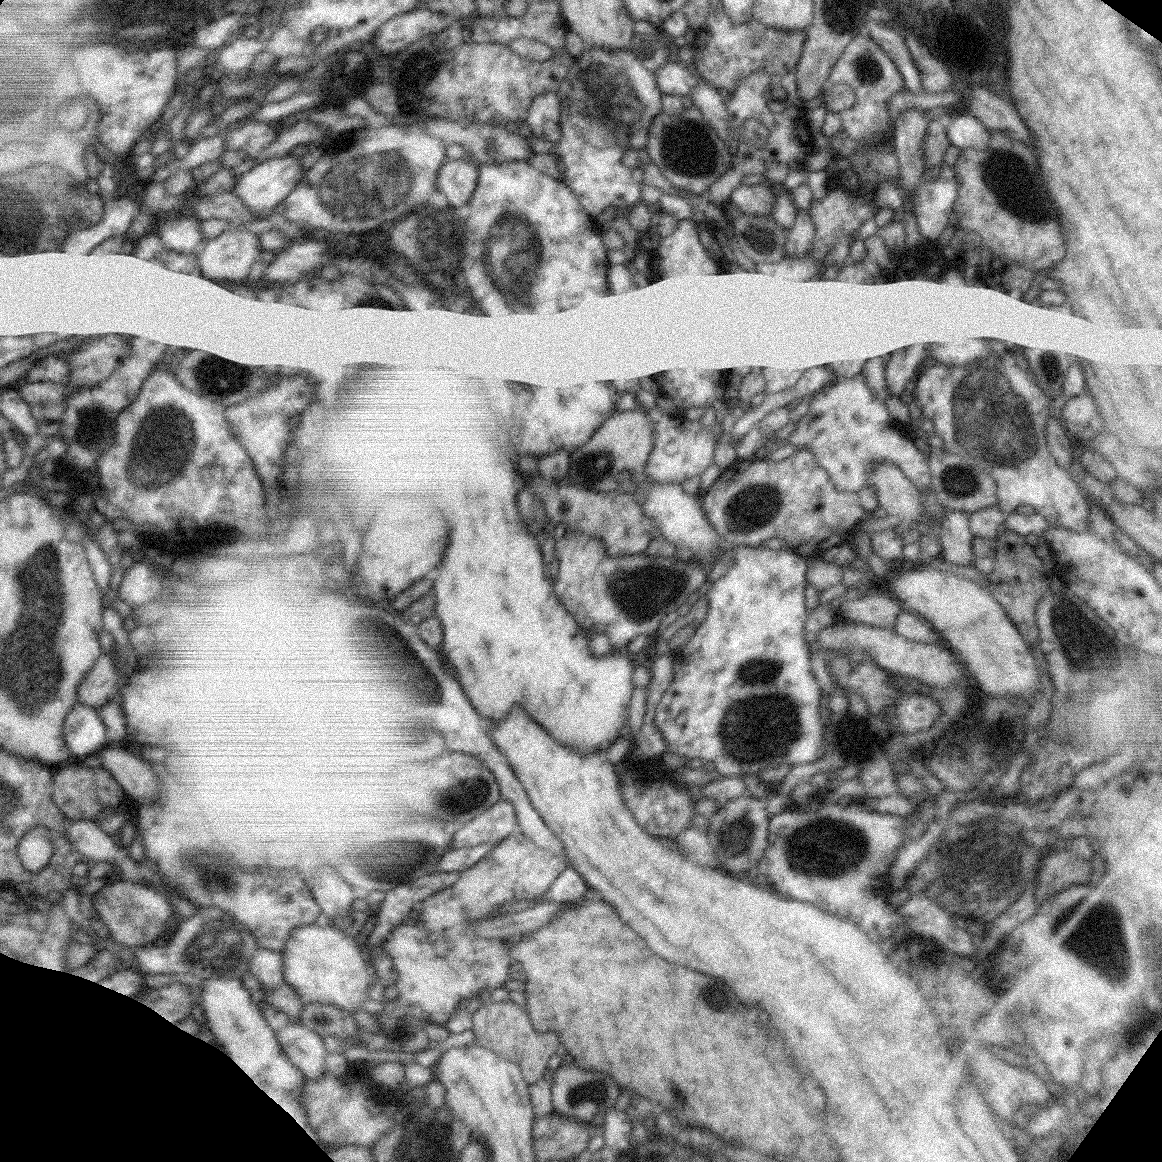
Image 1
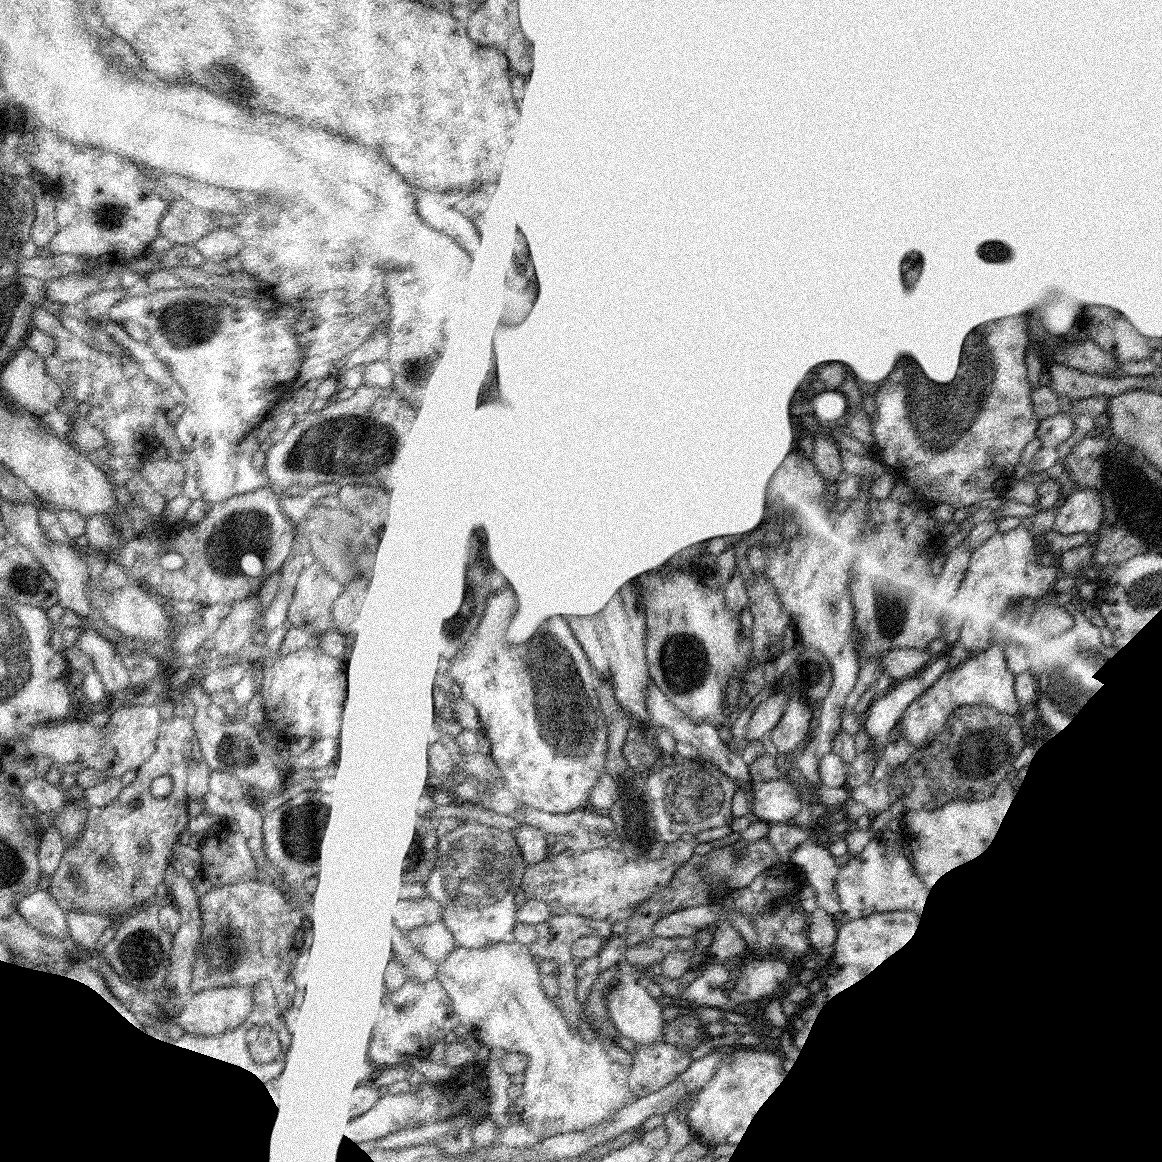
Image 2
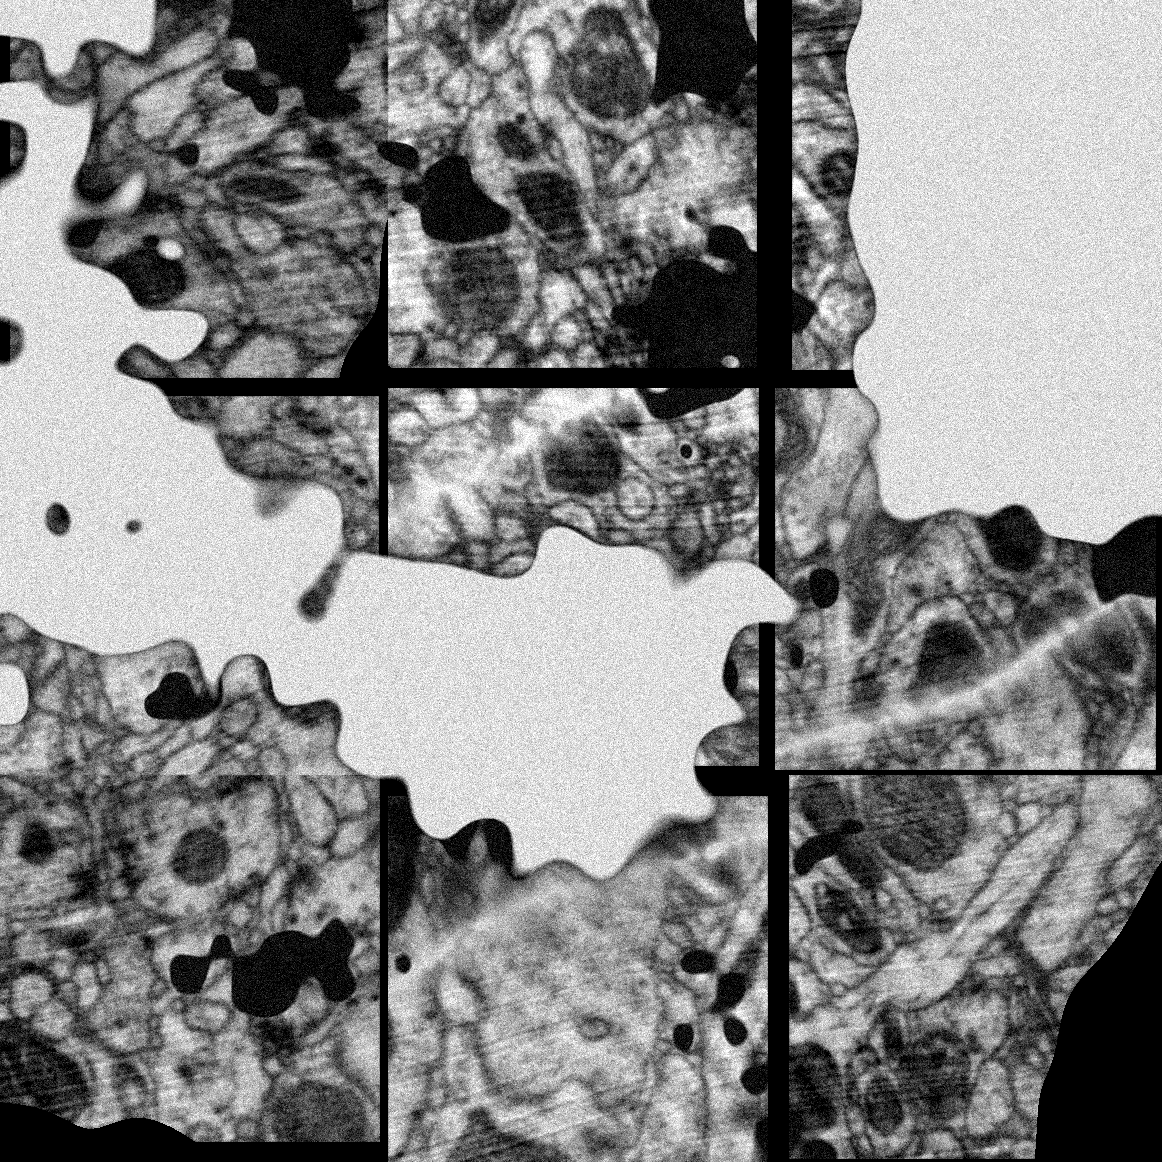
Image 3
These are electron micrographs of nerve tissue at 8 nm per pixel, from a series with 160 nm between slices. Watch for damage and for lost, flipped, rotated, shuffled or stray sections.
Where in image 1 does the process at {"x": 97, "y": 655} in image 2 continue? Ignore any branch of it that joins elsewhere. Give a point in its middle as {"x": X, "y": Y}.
{"x": 874, "y": 370}

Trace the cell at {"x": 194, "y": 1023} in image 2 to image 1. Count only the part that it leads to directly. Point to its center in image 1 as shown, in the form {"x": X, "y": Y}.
{"x": 781, "y": 7}

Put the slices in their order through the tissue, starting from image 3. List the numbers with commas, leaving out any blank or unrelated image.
3, 1, 2

